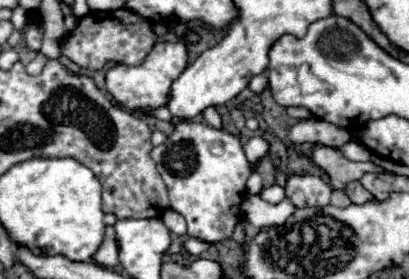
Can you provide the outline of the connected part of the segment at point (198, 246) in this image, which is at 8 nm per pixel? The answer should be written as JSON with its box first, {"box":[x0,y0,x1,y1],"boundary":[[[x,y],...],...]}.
{"box":[184,238,210,256],"boundary":[[[188,238],[188,242],[184,244],[185,250],[193,256],[199,256],[203,252],[206,252],[210,244],[204,242],[204,240],[198,240],[198,238]]]}

